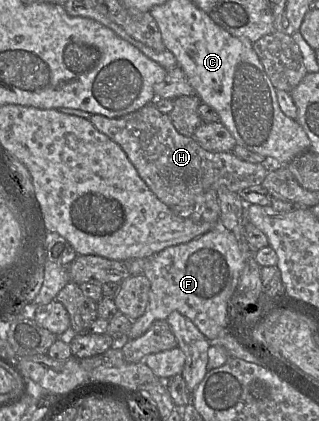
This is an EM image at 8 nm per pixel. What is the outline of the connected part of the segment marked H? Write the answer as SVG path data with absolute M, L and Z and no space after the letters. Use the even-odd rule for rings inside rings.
M153 102L118 118L92 114L90 122L122 148L141 179L167 206L194 205L196 197L209 189L226 187L239 192L261 185L269 173L261 163L243 161L232 152L203 149L192 137L180 134L170 116L161 113Z

